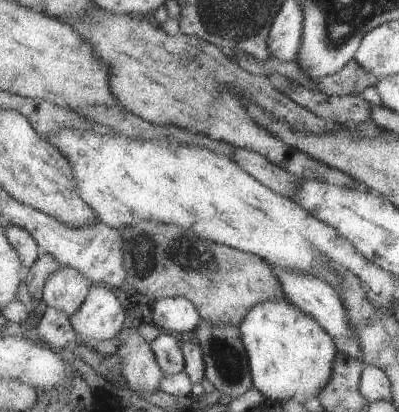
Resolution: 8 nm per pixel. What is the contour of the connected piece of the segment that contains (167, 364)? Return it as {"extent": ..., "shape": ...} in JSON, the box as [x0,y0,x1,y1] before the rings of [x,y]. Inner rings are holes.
{"extent":[150,332,185,375],"shape":[[[158,332],[150,344],[166,375],[185,371],[185,353],[181,348],[181,337],[168,332]]]}

